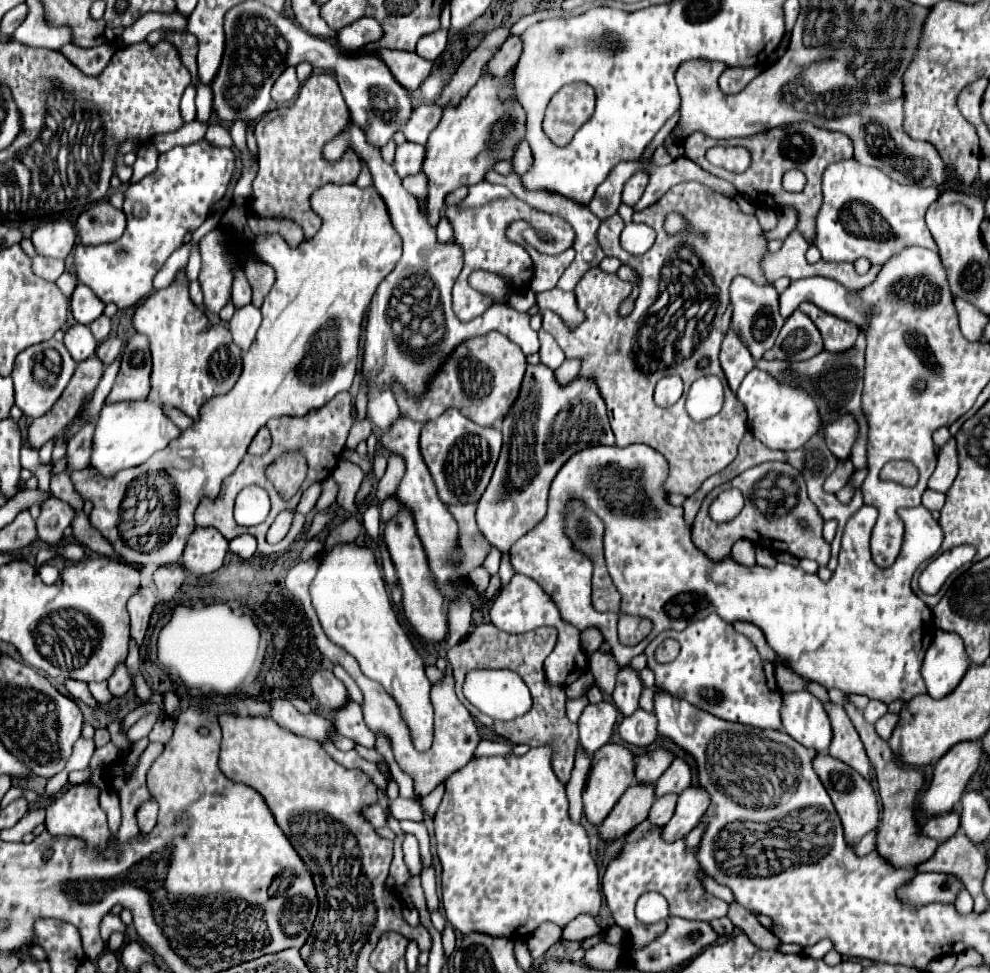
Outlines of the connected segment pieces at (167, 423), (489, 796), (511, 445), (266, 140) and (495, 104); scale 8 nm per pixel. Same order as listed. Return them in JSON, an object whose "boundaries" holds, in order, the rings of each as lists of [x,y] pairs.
{"boundaries":[[[[151,399],[105,405],[97,419],[97,429],[93,437],[93,455],[89,465],[97,467],[105,477],[109,477],[119,469],[145,463],[153,453],[165,449],[175,437],[179,437],[179,433],[181,429],[165,415],[163,405]]],[[[549,747],[529,749],[523,757],[517,757],[517,755],[475,757],[463,769],[455,771],[445,781],[445,795],[443,795],[443,801],[435,815],[435,837],[437,837],[437,855],[443,865],[443,881],[441,881],[443,883],[443,907],[447,913],[447,921],[463,935],[467,935],[471,931],[479,931],[479,933],[487,933],[487,935],[527,937],[545,921],[553,921],[561,927],[565,927],[579,913],[589,913],[589,915],[599,913],[599,907],[601,907],[599,871],[597,871],[597,865],[589,853],[589,837],[587,837],[583,825],[573,823],[567,815],[565,785],[555,777],[555,773],[551,769],[551,749]]],[[[543,363],[527,365],[519,397],[515,399],[515,407],[511,407],[511,413],[507,413],[507,417],[503,417],[501,421],[501,433],[501,457],[497,461],[487,491],[477,503],[477,525],[493,547],[497,547],[499,551],[509,551],[519,537],[523,537],[533,525],[537,525],[545,517],[549,485],[555,479],[555,473],[559,473],[559,469],[565,465],[565,461],[569,461],[585,447],[615,445],[615,437],[609,427],[605,401],[595,381],[591,381],[589,377],[575,377],[567,385],[561,385],[555,377],[555,371]]],[[[313,73],[301,87],[297,99],[291,105],[283,105],[275,111],[269,111],[265,117],[255,127],[255,139],[259,145],[259,171],[257,177],[251,185],[251,195],[249,195],[249,209],[259,215],[259,217],[273,217],[273,219],[291,219],[295,221],[303,233],[305,239],[311,239],[319,227],[321,219],[311,211],[309,207],[309,195],[323,183],[355,183],[359,175],[359,157],[355,155],[353,149],[347,149],[341,159],[337,161],[327,161],[323,157],[323,145],[331,139],[335,139],[343,129],[351,125],[351,113],[345,105],[345,99],[339,91],[339,85],[333,75],[329,73]]],[[[483,73],[479,81],[471,87],[471,93],[459,101],[459,105],[447,105],[443,111],[441,123],[429,135],[425,143],[427,155],[423,163],[423,173],[429,179],[429,195],[423,215],[431,225],[437,225],[441,219],[441,211],[445,209],[443,199],[447,193],[457,187],[475,185],[485,179],[487,171],[493,169],[499,161],[511,159],[517,151],[517,145],[525,139],[525,113],[515,97],[507,97],[507,101],[499,101],[499,89],[511,87],[511,73],[499,81],[491,77],[491,73]]]]}

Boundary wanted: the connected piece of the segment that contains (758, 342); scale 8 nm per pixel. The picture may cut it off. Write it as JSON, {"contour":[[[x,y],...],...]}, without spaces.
{"contour":[[[735,277],[729,287],[731,305],[733,305],[733,331],[745,343],[751,355],[763,355],[767,349],[773,347],[779,329],[783,325],[783,317],[779,313],[779,293],[773,285],[757,285],[749,277]]]}

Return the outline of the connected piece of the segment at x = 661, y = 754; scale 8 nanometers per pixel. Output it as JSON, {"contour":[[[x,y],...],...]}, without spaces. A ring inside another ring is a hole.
{"contour":[[[657,747],[653,751],[647,751],[647,753],[639,755],[637,767],[635,767],[637,781],[655,783],[663,775],[663,771],[671,765],[673,759],[675,759],[673,751],[669,751],[665,747]]]}

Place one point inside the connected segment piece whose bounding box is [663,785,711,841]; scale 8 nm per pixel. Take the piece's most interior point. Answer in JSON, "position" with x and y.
{"position":[693,802]}

